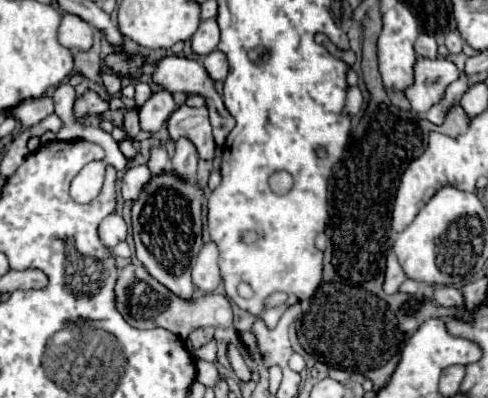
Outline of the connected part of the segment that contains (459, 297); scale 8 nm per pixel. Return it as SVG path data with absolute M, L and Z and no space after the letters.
M437 287L437 293L435 293L435 299L441 307L457 307L461 309L465 305L465 299L463 299L463 293L455 287Z

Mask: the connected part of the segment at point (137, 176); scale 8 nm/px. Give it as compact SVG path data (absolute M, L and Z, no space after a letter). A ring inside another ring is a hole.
M131 165L125 171L123 185L121 185L123 199L135 201L137 195L141 195L141 187L145 187L145 183L149 183L149 179L151 179L151 171L147 169L147 165Z

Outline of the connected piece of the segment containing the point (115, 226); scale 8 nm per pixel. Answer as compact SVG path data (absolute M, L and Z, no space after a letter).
M109 215L99 225L99 239L107 249L113 249L117 243L125 241L127 237L127 225L121 215Z

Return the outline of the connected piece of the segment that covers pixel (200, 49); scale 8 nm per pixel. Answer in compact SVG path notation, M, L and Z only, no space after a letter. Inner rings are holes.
M215 19L201 21L199 29L191 37L191 49L193 49L193 53L205 57L205 55L209 55L211 51L217 49L217 43L219 43L219 27L217 27L217 21Z

